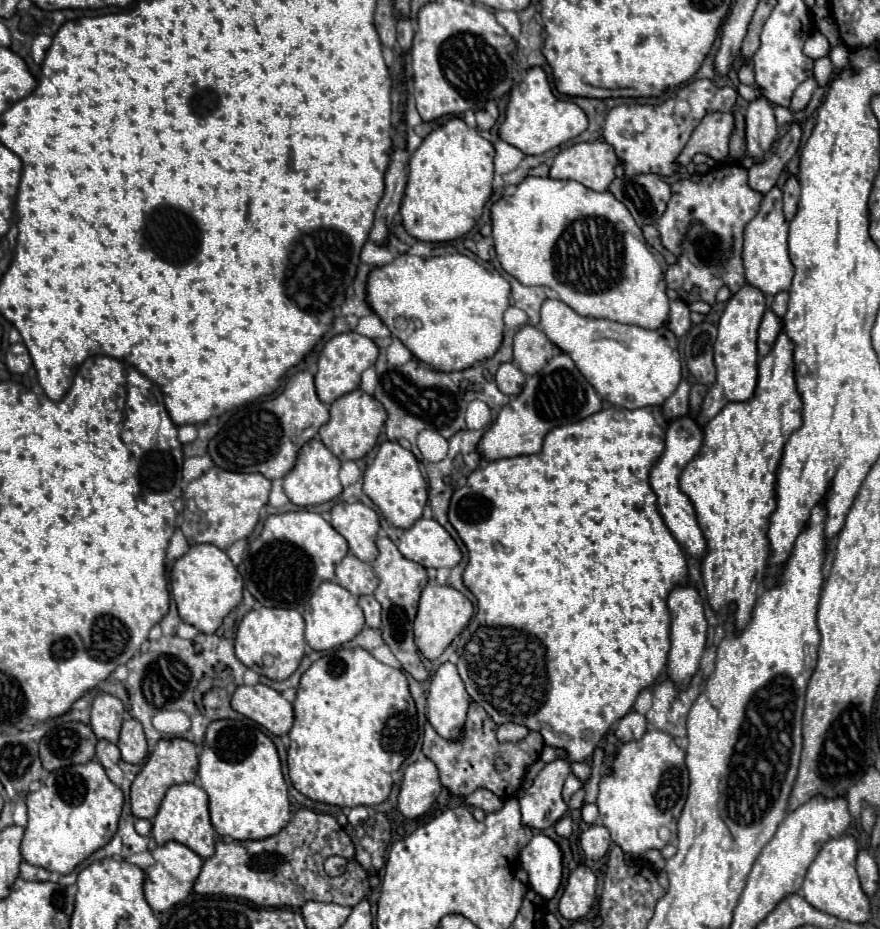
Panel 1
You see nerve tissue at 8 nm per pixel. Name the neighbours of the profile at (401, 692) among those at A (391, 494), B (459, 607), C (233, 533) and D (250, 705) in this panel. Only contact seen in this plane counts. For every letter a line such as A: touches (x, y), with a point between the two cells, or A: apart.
A: apart
B: apart
C: apart
D: touches (293, 718)

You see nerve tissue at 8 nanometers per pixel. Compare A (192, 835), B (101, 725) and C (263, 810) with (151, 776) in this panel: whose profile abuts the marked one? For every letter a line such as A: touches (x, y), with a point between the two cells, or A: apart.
A: touches (167, 790)
B: apart
C: touches (198, 765)

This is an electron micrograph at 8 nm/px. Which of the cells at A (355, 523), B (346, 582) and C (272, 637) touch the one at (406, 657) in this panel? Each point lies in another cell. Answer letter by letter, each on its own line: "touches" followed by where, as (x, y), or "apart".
A: touches (377, 549)
B: touches (375, 575)
C: apart

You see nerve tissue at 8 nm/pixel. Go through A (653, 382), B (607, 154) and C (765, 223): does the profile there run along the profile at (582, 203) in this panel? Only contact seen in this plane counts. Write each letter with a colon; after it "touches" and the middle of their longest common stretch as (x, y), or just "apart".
A: touches (606, 317)
B: touches (579, 183)
C: apart

